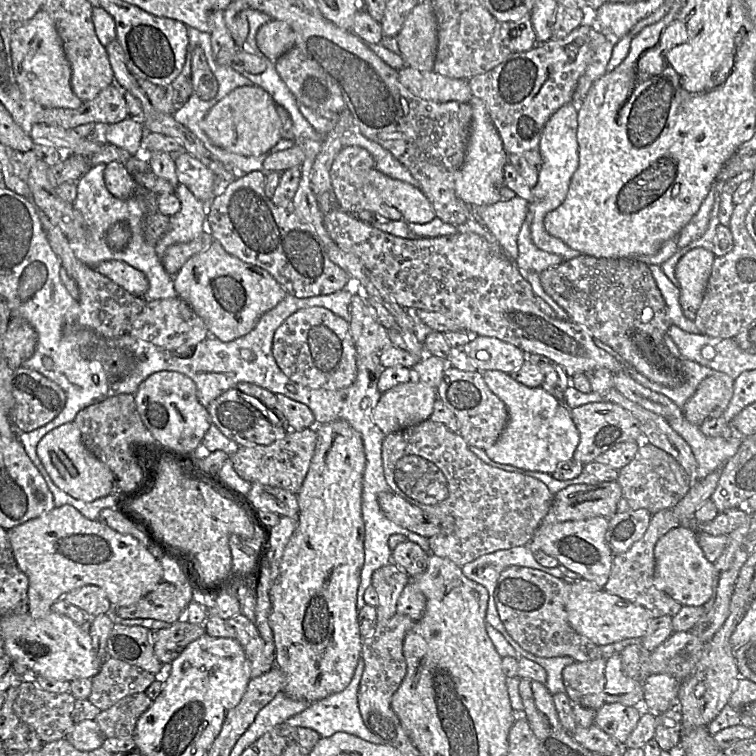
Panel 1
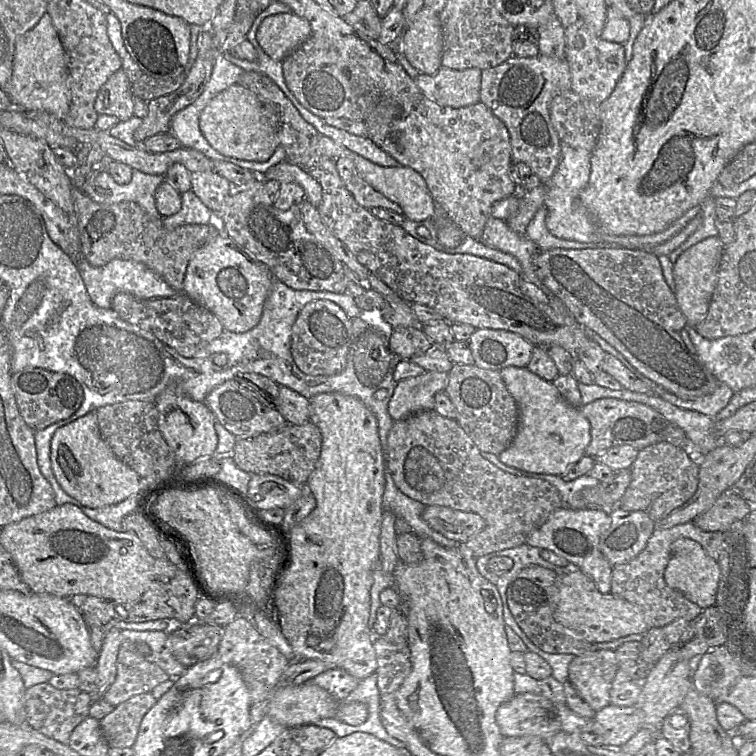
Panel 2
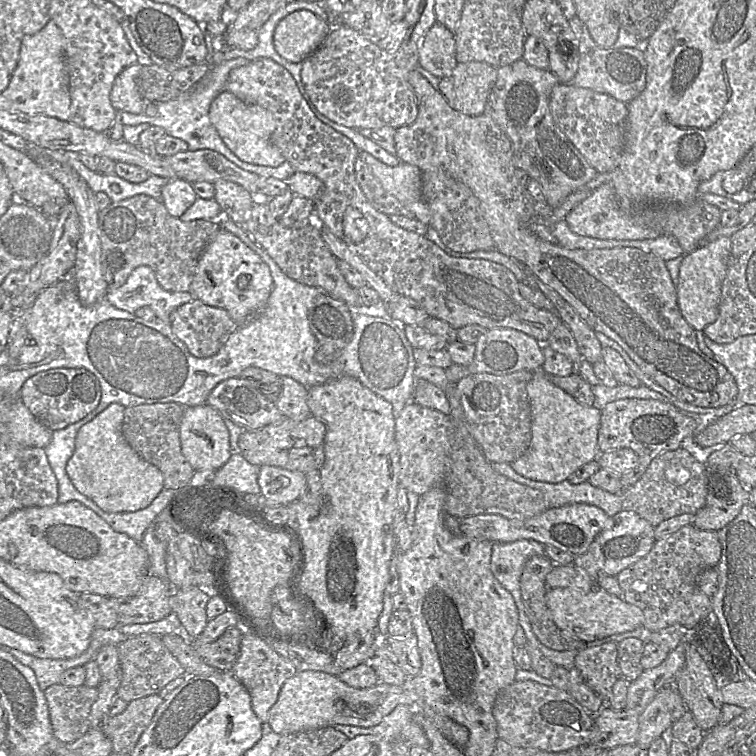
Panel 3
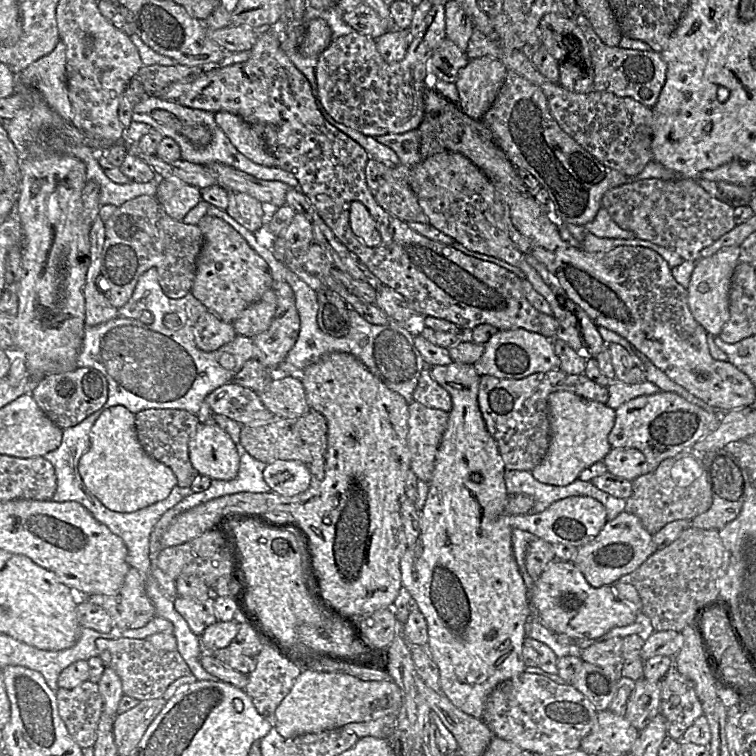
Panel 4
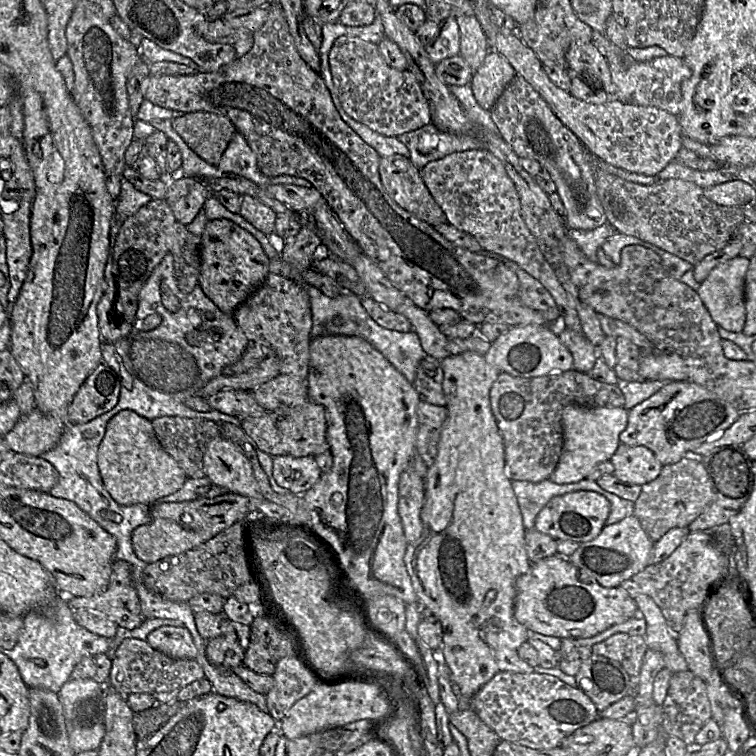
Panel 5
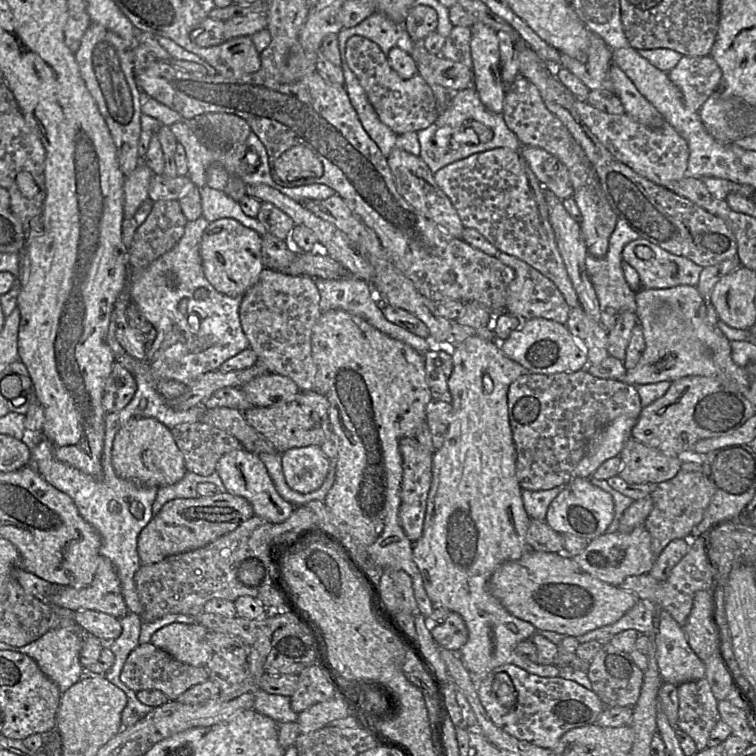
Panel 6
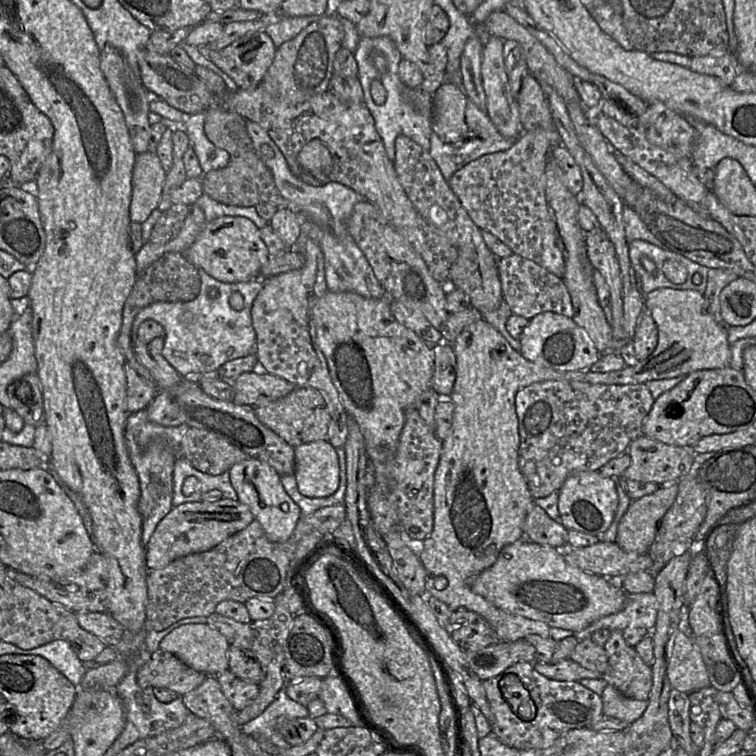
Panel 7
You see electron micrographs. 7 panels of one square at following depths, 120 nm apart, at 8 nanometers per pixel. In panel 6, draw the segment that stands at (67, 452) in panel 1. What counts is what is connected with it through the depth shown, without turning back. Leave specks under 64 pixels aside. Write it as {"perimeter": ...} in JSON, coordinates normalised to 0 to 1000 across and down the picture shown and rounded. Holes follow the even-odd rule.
{"perimeter":[[[175,553],[153,573],[147,603],[155,631],[187,644],[214,644],[237,638],[246,626],[239,597],[225,567],[202,553]]]}

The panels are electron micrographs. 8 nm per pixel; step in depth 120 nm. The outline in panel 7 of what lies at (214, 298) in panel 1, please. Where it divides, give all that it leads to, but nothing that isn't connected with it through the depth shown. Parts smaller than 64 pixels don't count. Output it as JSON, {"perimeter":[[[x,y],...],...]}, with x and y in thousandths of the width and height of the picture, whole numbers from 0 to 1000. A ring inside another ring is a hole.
{"perimeter":[[[296,286],[272,294],[258,320],[242,336],[263,357],[298,374],[328,373],[343,366],[345,356],[358,340],[344,303],[317,286]]]}

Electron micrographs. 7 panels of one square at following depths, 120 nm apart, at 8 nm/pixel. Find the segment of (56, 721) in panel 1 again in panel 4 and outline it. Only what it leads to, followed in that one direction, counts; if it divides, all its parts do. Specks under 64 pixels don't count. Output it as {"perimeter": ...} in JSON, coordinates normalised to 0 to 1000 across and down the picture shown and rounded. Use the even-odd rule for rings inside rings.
{"perimeter":[[[112,901],[95,911],[78,909],[73,918],[77,943],[93,974],[108,992],[122,989],[136,943],[130,905]]]}

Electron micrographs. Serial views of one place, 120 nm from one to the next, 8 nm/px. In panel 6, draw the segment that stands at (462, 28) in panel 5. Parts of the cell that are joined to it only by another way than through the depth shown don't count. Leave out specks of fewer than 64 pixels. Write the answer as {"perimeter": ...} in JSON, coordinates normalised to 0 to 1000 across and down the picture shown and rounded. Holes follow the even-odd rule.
{"perimeter":[[[638,32],[622,38],[626,116],[647,147],[664,151],[671,114],[663,101],[657,44]]]}

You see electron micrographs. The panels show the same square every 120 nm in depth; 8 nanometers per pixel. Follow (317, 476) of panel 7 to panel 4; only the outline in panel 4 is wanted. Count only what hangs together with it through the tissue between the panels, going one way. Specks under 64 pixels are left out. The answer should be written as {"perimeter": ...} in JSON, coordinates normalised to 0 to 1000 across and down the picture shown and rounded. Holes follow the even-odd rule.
{"perimeter":[[[365,608],[353,614],[348,631],[361,651],[374,656],[389,656],[411,642],[407,614],[396,608]]]}

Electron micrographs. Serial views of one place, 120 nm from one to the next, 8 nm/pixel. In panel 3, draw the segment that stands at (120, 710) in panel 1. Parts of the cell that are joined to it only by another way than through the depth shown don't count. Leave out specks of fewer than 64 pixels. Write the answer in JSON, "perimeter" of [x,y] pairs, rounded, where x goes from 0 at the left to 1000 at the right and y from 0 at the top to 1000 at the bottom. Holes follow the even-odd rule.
{"perimeter":[[[210,919],[175,926],[161,943],[143,951],[139,971],[147,980],[149,995],[175,995],[214,927]]]}

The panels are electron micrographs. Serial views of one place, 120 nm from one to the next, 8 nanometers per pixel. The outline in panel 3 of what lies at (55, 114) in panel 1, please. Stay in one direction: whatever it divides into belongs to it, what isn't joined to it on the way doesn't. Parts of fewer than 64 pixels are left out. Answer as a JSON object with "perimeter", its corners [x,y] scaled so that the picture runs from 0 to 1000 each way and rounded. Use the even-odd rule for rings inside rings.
{"perimeter":[[[179,83],[167,89],[152,103],[146,122],[147,138],[153,147],[175,151],[189,149],[190,134],[184,118],[188,86]]]}

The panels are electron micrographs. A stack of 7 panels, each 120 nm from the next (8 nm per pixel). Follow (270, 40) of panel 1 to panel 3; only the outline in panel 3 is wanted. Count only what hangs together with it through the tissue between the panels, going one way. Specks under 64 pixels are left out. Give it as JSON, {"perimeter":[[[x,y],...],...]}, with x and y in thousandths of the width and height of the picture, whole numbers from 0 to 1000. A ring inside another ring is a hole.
{"perimeter":[[[406,13],[384,17],[365,34],[361,57],[377,79],[394,83],[415,69],[438,42],[438,33]]]}

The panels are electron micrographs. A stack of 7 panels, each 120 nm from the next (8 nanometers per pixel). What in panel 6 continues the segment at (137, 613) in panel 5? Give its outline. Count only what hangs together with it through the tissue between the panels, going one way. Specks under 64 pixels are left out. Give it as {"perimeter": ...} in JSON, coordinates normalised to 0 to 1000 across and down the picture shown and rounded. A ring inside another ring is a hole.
{"perimeter":[[[132,734],[127,739],[124,765],[115,776],[77,776],[77,780],[63,790],[63,798],[94,808],[131,808],[155,819],[163,817],[171,810],[149,745]]]}

